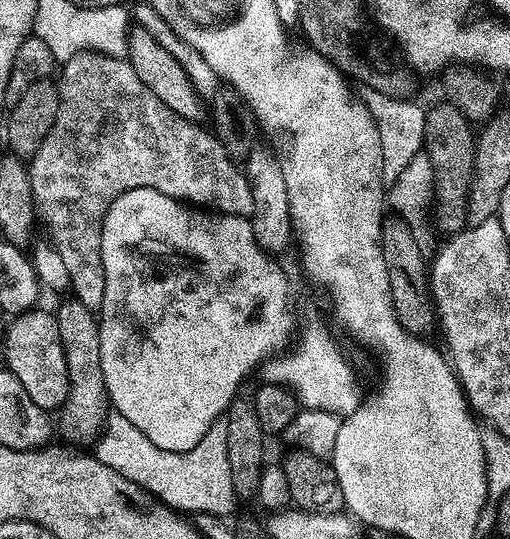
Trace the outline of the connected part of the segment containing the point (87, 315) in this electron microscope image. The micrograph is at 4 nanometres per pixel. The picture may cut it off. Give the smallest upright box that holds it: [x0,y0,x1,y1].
[56,298,111,445]

